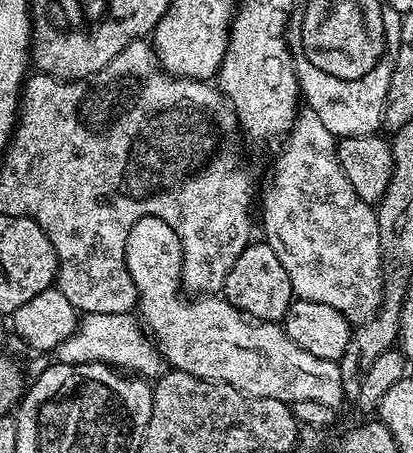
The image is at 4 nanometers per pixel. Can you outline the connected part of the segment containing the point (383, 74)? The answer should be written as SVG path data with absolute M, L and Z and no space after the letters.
M291 17L288 27L288 45L290 53L294 56L294 70L298 73L298 88L305 105L312 112L316 112L316 116L320 116L320 121L324 123L324 128L328 128L328 132L332 132L338 138L375 133L382 126L382 113L388 96L388 80L392 80L396 54L392 54L392 58L380 66L380 76L375 78L376 82L368 82L368 79L362 84L340 82L340 80L320 74L304 60L302 50L300 50L300 40L304 40L304 32L300 32L300 23L302 23L301 17Z

